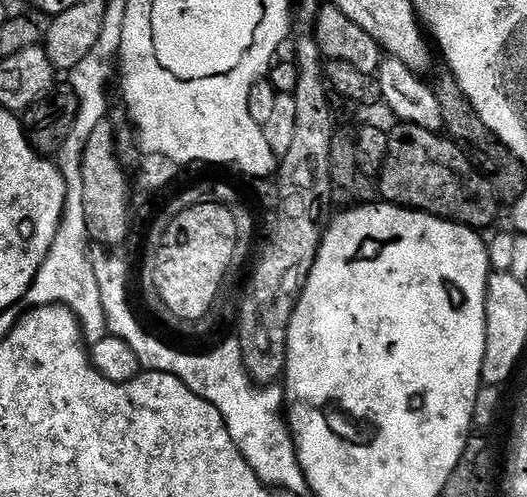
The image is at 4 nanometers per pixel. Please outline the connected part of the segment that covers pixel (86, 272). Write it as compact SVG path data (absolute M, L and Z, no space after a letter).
M73 184L70 190L68 187L67 193L64 195L64 211L55 231L54 240L52 240L52 245L43 263L33 277L26 299L31 302L49 302L55 299L76 315L81 324L84 339L94 342L103 338L108 329L97 279L93 274L86 249L79 246L88 241L88 235L89 229L86 226L86 214L82 206L81 188L80 185Z

